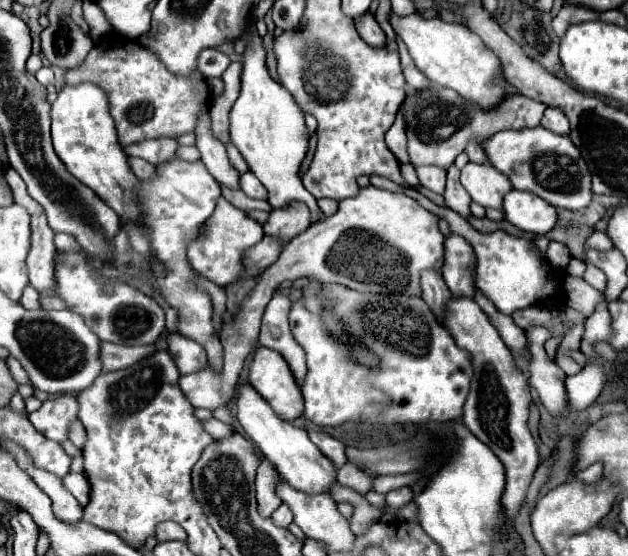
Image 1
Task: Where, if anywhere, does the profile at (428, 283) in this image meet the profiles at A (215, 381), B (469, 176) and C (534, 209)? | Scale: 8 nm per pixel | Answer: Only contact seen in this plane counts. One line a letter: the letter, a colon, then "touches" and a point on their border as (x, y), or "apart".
A: touches (420, 274)
B: apart
C: apart

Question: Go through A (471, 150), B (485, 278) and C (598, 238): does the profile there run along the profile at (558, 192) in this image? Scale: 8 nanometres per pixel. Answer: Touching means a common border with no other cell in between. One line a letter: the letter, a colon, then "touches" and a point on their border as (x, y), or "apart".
A: touches (485, 152)
B: apart
C: apart

